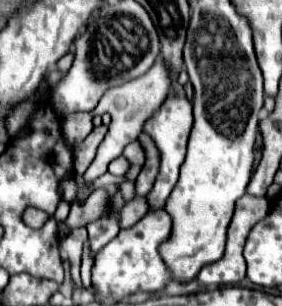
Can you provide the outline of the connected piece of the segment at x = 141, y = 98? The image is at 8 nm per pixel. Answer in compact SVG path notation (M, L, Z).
M157 58L153 68L147 74L143 74L143 76L131 80L131 82L125 82L123 86L115 86L115 88L105 92L105 96L101 98L99 106L95 108L95 112L111 114L111 124L109 124L109 130L107 130L103 142L97 148L95 160L91 162L91 166L85 172L85 180L87 182L91 182L97 176L105 174L109 162L115 160L117 156L121 156L123 148L141 134L143 122L165 102L165 98L171 92L171 88L173 88L173 78L169 78L169 64L165 64L165 60Z

